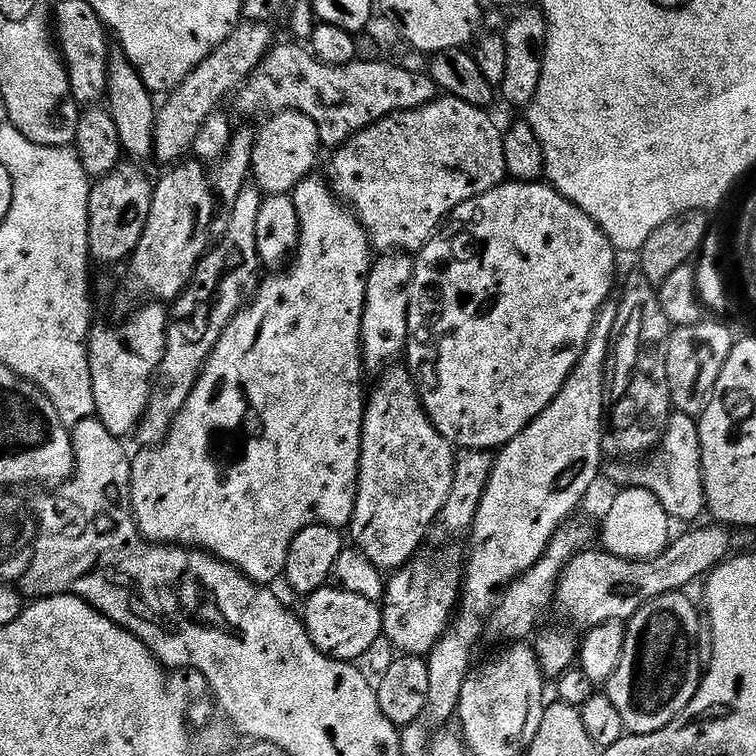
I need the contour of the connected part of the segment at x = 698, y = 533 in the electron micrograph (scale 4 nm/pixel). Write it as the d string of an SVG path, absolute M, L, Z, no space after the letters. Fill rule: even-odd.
M724 526L712 527L716 528L696 528L693 532L678 537L677 540L675 537L669 543L667 550L662 555L655 556L653 560L623 560L603 550L579 552L565 566L564 573L560 575L560 582L556 585L554 597L555 607L560 607L560 612L569 620L567 621L569 625L577 624L580 630L597 628L600 624L615 620L621 622L631 620L634 614L638 614L638 610L642 610L642 606L646 606L654 598L687 589L687 584L694 583L699 576L700 579L707 577L712 569L719 568L733 555L731 536L733 533Z

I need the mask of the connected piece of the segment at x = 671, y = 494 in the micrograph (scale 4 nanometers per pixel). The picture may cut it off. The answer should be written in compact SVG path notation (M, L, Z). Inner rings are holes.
M673 411L671 415L669 415L667 425L661 435L659 444L656 445L655 449L649 451L647 455L643 457L644 465L641 468L631 468L630 465L624 464L628 462L612 462L612 465L607 465L606 468L606 476L608 472L608 476L613 480L614 483L620 484L616 486L627 486L629 488L645 488L646 490L650 490L650 494L654 494L658 498L658 502L662 502L662 506L666 510L666 514L673 521L676 520L696 520L700 515L705 515L706 512L706 494L704 493L704 479L702 478L702 450L700 449L700 425L697 423L693 417L688 416L686 413L680 413L678 411Z

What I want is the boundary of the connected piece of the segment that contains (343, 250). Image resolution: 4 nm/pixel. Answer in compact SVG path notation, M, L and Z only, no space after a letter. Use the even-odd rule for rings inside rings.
M307 176L295 192L291 193L294 206L298 210L300 241L290 263L283 270L277 271L280 272L277 276L265 275L247 307L228 324L166 439L155 448L137 451L137 456L135 453L131 461L132 515L136 517L136 525L140 527L140 535L145 540L153 544L183 546L208 552L211 556L232 564L243 576L256 584L265 586L275 585L275 580L279 581L283 577L290 546L302 530L315 524L324 524L327 528L337 530L343 529L343 524L344 527L351 525L356 505L356 483L360 480L360 439L366 407L366 388L364 392L364 384L360 381L366 376L360 335L366 302L366 282L374 263L374 249L368 243L368 232L360 223L359 216L351 207L342 203L327 179L319 180L318 176Z

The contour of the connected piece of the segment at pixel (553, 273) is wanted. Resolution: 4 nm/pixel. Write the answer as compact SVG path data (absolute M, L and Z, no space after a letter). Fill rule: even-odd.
M505 182L499 184L494 190L476 196L472 200L474 206L478 206L482 216L488 220L488 256L486 256L488 260L476 262L472 258L466 258L466 264L458 264L456 266L458 270L452 272L452 276L440 278L438 280L440 282L438 286L442 288L440 294L444 294L448 298L446 298L446 302L434 304L434 310L430 310L430 312L422 314L422 310L418 310L420 306L424 306L424 302L420 302L420 282L418 282L418 286L412 286L418 290L410 292L408 323L415 332L410 348L411 352L413 351L412 360L416 363L415 371L418 373L418 387L420 398L424 401L424 408L428 411L428 417L431 418L432 424L445 436L449 444L460 450L465 448L499 450L505 444L509 444L522 429L530 426L530 422L534 422L534 418L538 418L545 412L550 406L550 402L554 402L554 398L570 378L574 366L580 361L584 347L588 345L588 339L596 325L596 313L601 312L605 304L609 303L611 296L608 295L611 294L612 283L616 280L618 253L606 238L604 231L583 210L570 203L561 192L557 192L547 182Z

